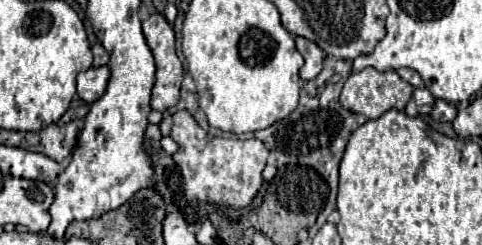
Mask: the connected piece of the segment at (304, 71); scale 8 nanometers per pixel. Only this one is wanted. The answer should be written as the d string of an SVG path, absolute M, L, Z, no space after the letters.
M295 37L295 43L297 43L299 53L301 53L303 59L305 59L305 65L299 69L299 77L301 77L303 81L309 81L311 77L317 77L319 69L323 67L323 57L325 57L325 53L323 53L313 41L309 41L309 39L305 39L305 37Z

